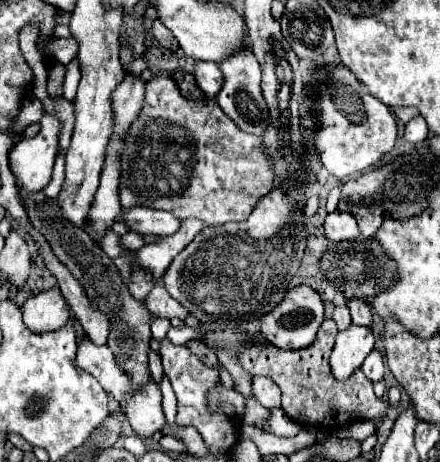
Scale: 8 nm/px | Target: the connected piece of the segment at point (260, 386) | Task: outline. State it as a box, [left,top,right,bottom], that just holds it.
[252,377,280,409]

